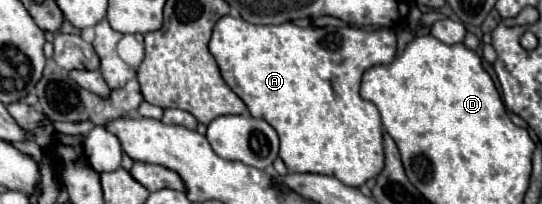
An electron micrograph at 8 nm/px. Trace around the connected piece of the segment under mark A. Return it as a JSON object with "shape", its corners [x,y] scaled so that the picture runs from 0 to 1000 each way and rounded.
{"shape":[[[411,78],[393,137],[386,245],[404,314],[411,392],[452,500],[463,569],[485,578],[507,618],[518,686],[515,765],[533,843],[603,853],[640,912],[670,912],[681,873],[696,873],[703,853],[710,794],[703,569],[688,500],[662,471],[662,412],[673,343],[729,294],[732,186],[721,137],[555,137],[537,108],[515,127],[474,127],[456,118],[445,88]]]}

